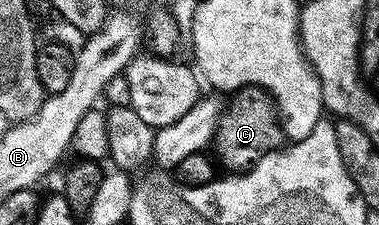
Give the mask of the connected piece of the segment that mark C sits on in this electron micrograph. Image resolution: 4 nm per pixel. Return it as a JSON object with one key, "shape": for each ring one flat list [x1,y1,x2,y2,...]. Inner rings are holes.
{"shape":[[248,84,237,89,236,98,236,104,225,109,219,120,212,148,221,169,239,174,252,169,265,154,282,148,286,137,272,98,264,88]]}

